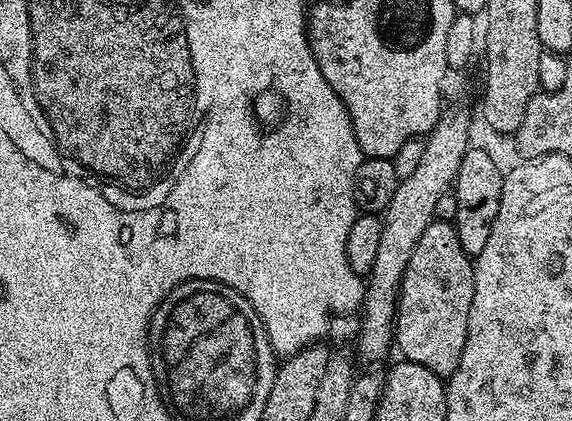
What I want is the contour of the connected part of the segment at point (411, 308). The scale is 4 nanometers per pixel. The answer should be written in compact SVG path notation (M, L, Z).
M435 220L419 236L411 260L407 260L407 272L401 281L401 294L397 298L397 321L395 323L395 346L401 349L400 357L407 362L423 364L431 372L448 376L459 368L459 356L463 356L463 344L467 340L467 324L473 299L474 259L463 250L457 227L453 222Z

